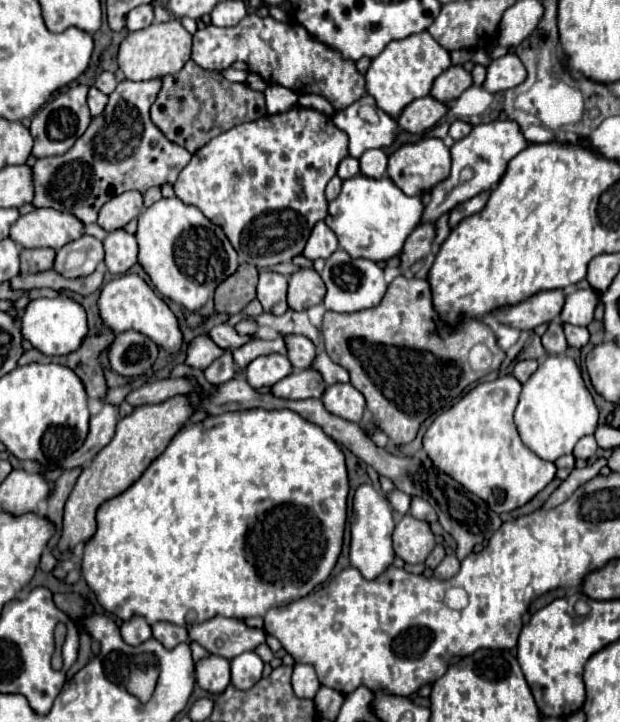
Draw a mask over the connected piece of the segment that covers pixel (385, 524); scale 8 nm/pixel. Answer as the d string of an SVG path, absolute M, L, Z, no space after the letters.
M361 484L357 488L357 506L353 498L353 518L351 518L351 566L359 568L361 574L367 580L377 578L385 568L393 562L393 544L391 544L391 534L393 534L393 512L387 502L387 498L377 492L371 484Z

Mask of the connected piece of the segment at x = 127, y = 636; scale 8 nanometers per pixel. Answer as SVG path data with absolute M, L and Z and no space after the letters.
M133 616L129 622L123 622L121 636L129 646L139 646L151 638L151 626L141 616Z

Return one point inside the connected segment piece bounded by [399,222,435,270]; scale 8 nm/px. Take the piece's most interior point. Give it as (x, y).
(418, 245)

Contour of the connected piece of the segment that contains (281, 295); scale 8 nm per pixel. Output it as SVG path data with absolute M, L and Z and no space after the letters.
M261 272L257 298L261 300L265 312L285 314L287 312L287 276L277 272Z

